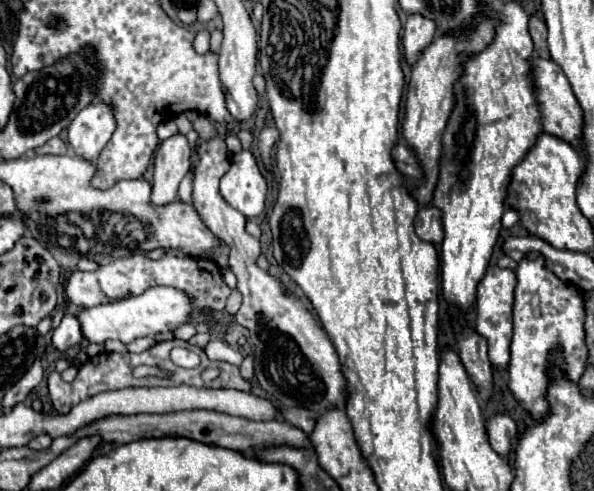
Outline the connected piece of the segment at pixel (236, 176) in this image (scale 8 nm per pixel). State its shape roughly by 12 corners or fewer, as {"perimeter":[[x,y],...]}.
{"perimeter":[[234,155],[220,179],[224,201],[250,219],[268,187],[254,155]]}

